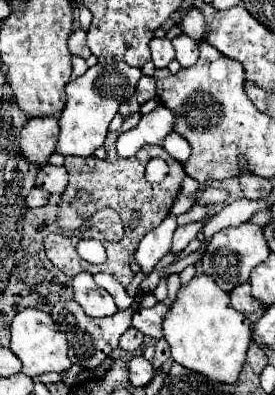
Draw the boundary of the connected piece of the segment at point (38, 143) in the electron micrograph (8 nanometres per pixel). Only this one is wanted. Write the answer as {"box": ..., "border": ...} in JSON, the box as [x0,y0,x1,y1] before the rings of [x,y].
{"box":[20,116,58,166],"border":[[[54,116],[28,120],[20,136],[20,154],[34,166],[48,164],[58,144],[58,132],[58,118]]]}

